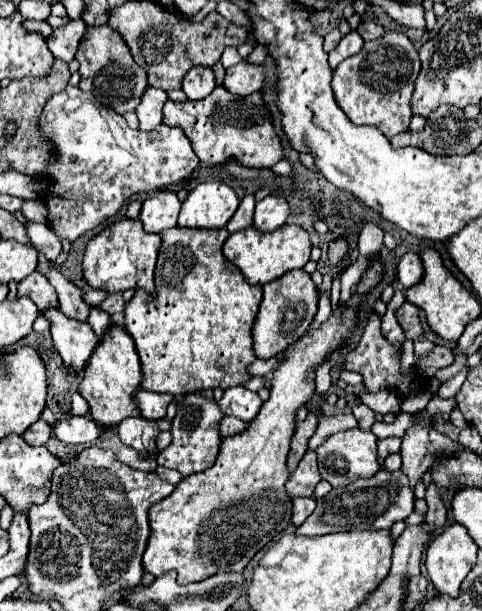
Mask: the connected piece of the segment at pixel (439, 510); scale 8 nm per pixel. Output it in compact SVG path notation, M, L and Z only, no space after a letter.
M430 482L426 488L426 504L428 504L428 512L426 512L424 522L428 524L428 528L430 530L442 528L442 524L446 522L446 506L444 506L434 482Z

